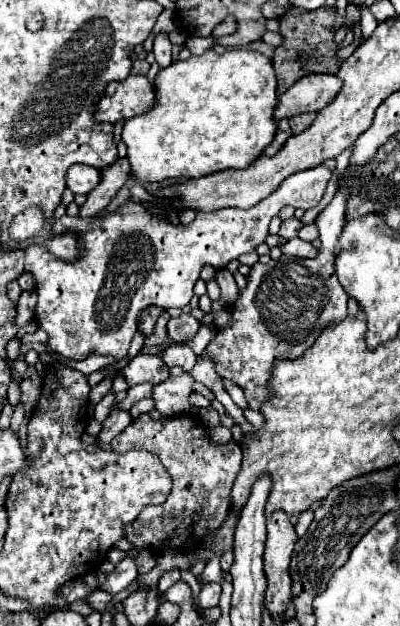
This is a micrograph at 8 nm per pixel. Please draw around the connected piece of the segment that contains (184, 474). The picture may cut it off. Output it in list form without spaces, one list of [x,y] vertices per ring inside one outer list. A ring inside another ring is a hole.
[[[143,413],[111,441],[111,447],[119,453],[131,449],[145,449],[155,453],[173,479],[173,489],[167,495],[167,501],[163,505],[149,505],[139,513],[137,521],[125,527],[125,537],[135,545],[135,549],[183,549],[191,545],[191,539],[203,539],[209,531],[217,529],[229,513],[229,493],[241,469],[243,453],[241,447],[233,441],[223,447],[213,445],[209,439],[209,429],[203,425],[199,415],[187,413],[181,417],[155,421],[149,417],[149,413]]]

